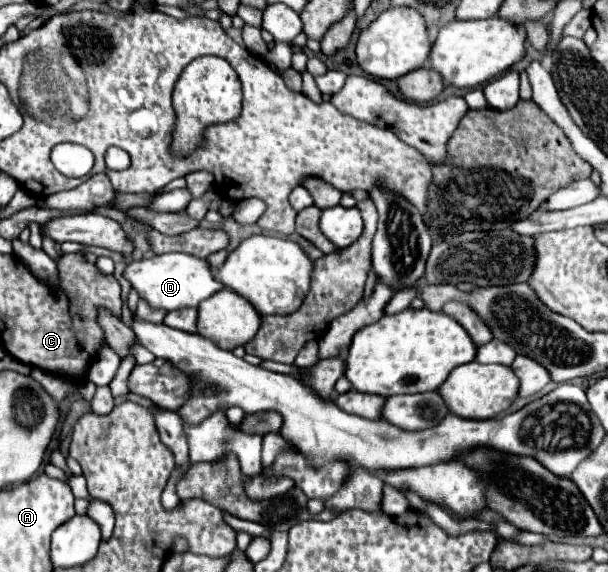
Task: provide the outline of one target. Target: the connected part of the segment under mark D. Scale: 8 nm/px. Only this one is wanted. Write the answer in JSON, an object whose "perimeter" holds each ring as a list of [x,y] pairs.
{"perimeter":[[[182,252],[160,254],[150,260],[134,260],[126,266],[124,278],[138,292],[138,296],[150,304],[150,308],[166,310],[166,312],[186,306],[198,306],[204,298],[224,288],[220,282],[214,280],[210,264],[206,260]]]}

